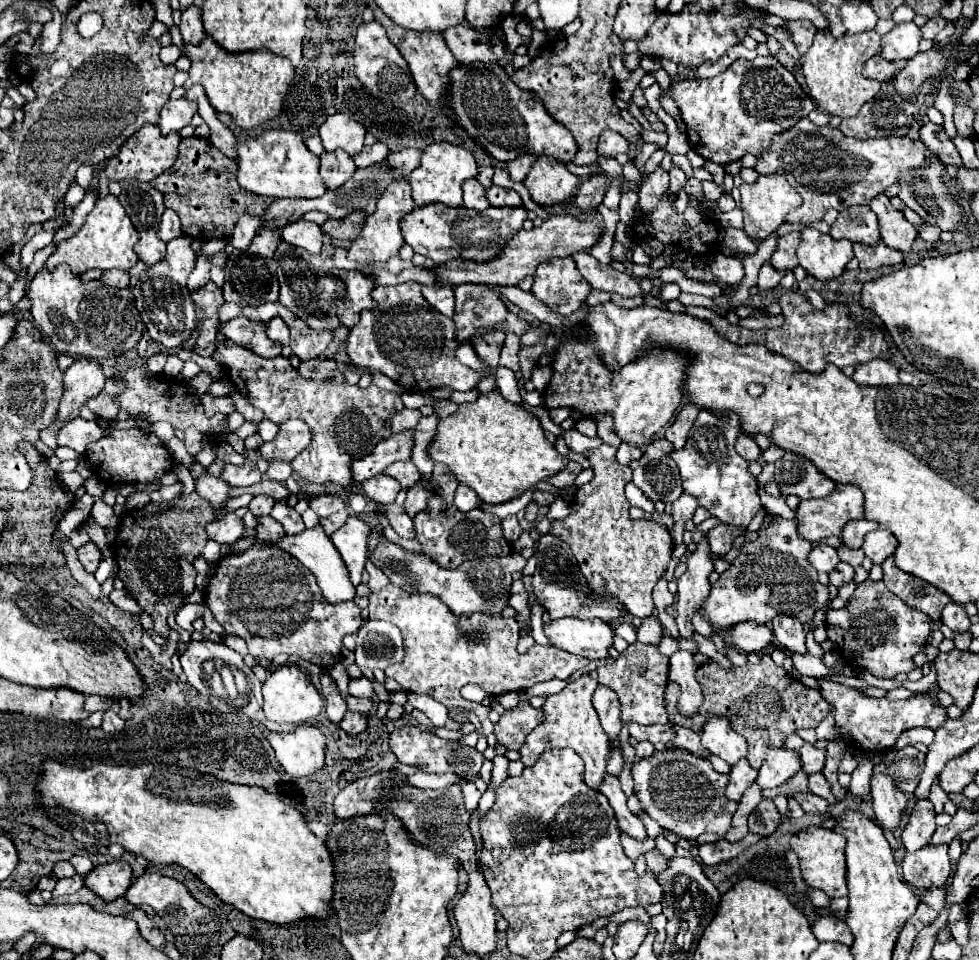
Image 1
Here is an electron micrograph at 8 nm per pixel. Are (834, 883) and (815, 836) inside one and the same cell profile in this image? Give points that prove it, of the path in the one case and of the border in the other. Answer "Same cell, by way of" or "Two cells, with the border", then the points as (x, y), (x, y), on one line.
Same cell, by way of (825, 856)

